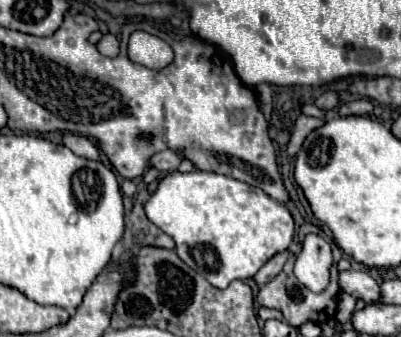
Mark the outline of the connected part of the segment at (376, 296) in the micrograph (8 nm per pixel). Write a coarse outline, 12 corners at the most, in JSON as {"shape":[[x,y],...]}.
{"shape":[[342,270],[338,284],[342,292],[374,304],[380,286],[368,272]]}

